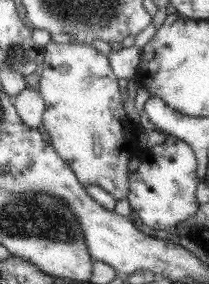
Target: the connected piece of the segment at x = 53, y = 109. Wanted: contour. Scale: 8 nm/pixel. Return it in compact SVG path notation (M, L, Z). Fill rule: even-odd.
M54 44L44 48L40 95L45 103L43 125L46 137L56 153L71 167L83 186L98 185L116 201L129 195L128 162L138 152L138 129L125 112L118 78L109 63L109 57L93 46L83 44Z

